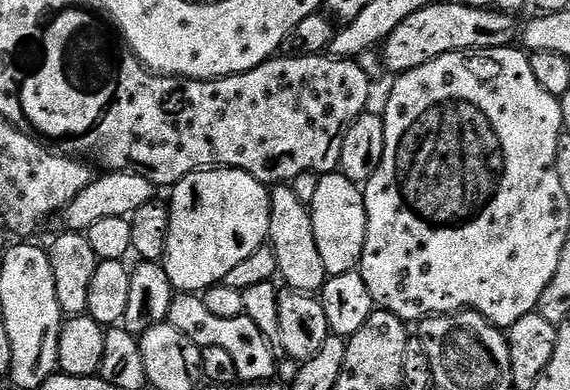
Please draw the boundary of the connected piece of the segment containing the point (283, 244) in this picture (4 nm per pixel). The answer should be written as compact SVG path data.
M289 185L272 186L270 192L269 246L273 249L277 261L278 278L280 280L283 278L287 282L284 284L292 291L322 292L323 285L329 276L325 265L321 265L321 253L317 253L317 241L313 237L313 221L308 204L303 203Z

